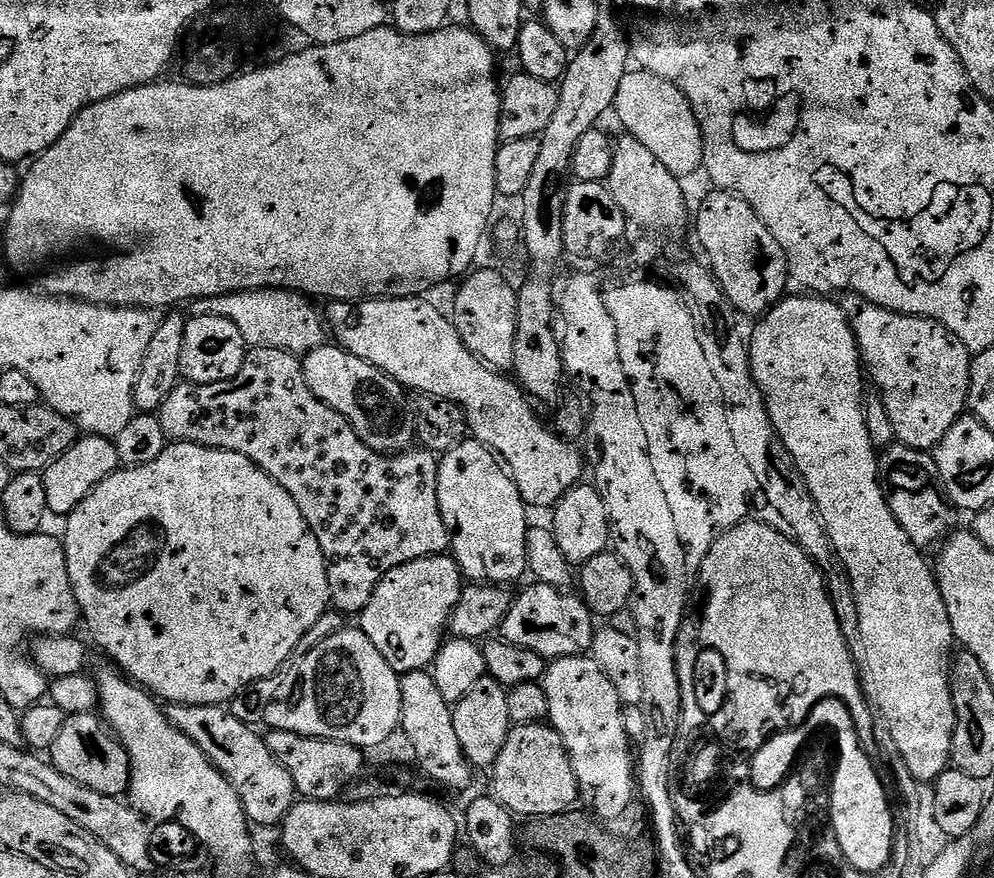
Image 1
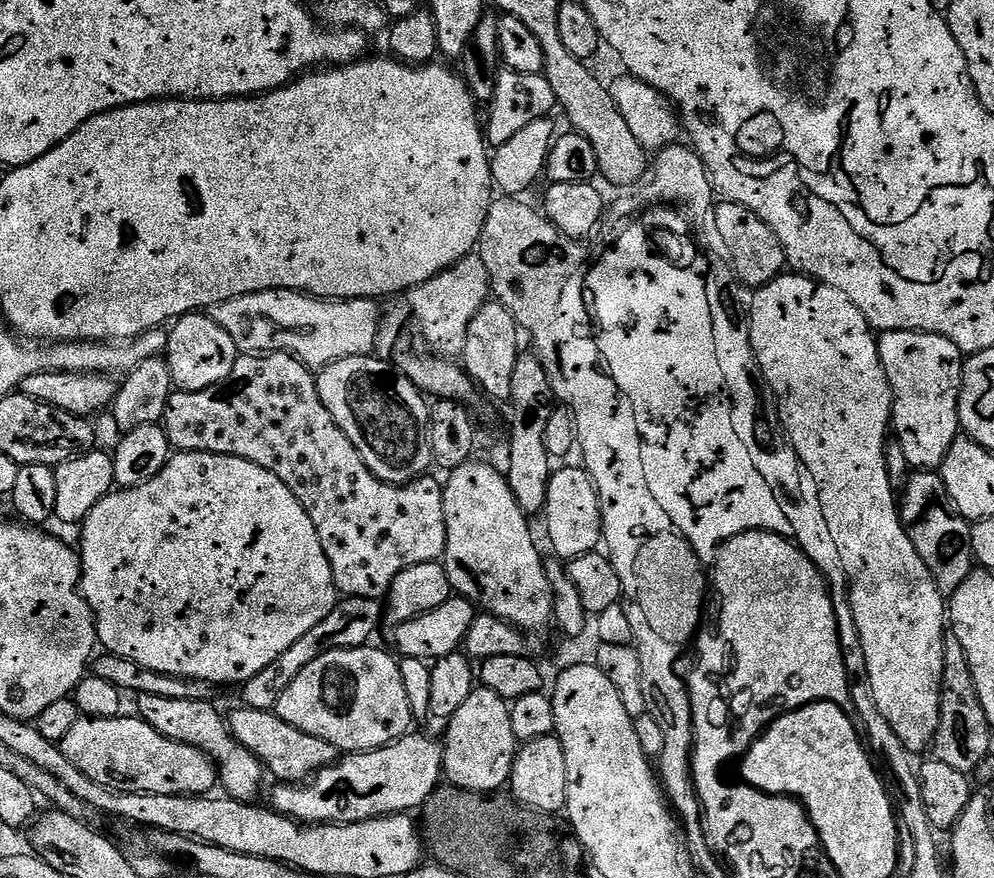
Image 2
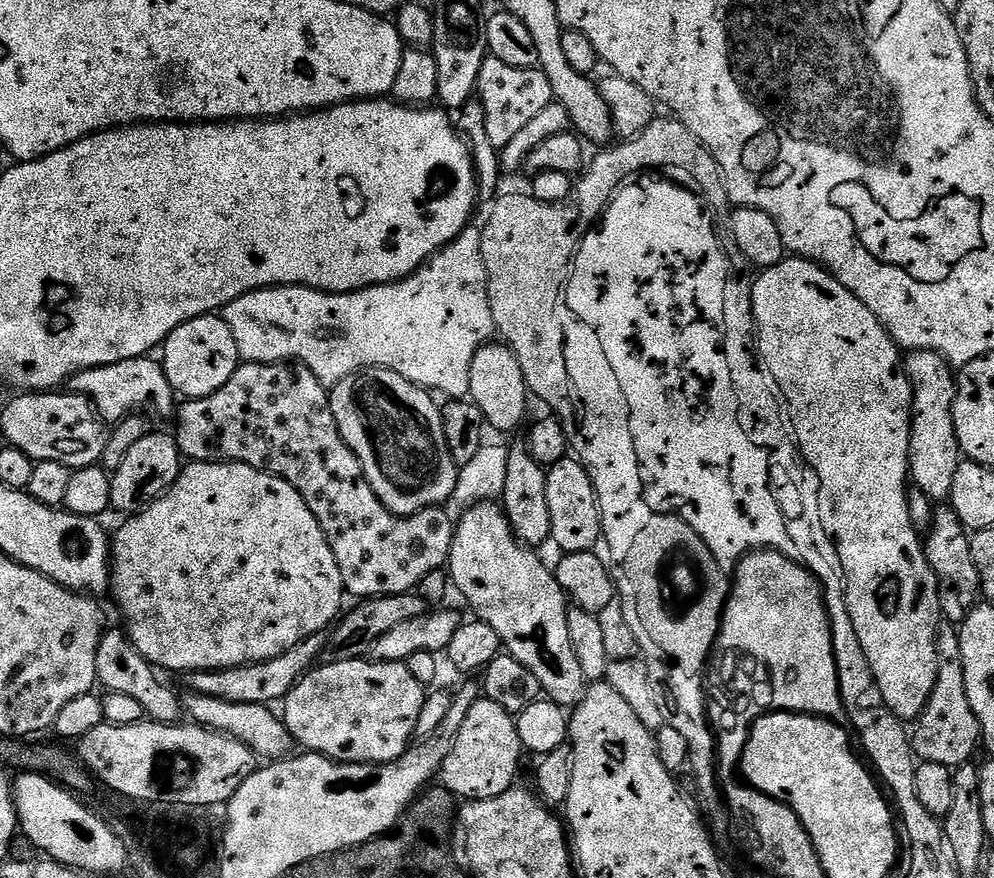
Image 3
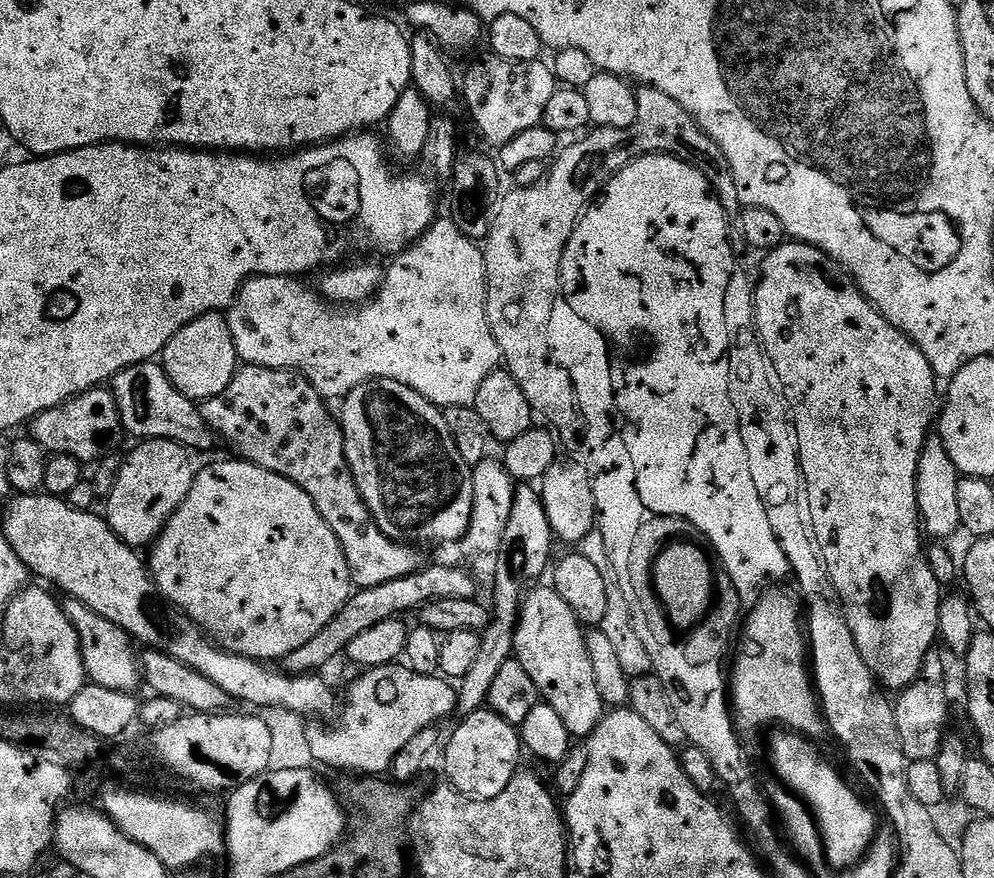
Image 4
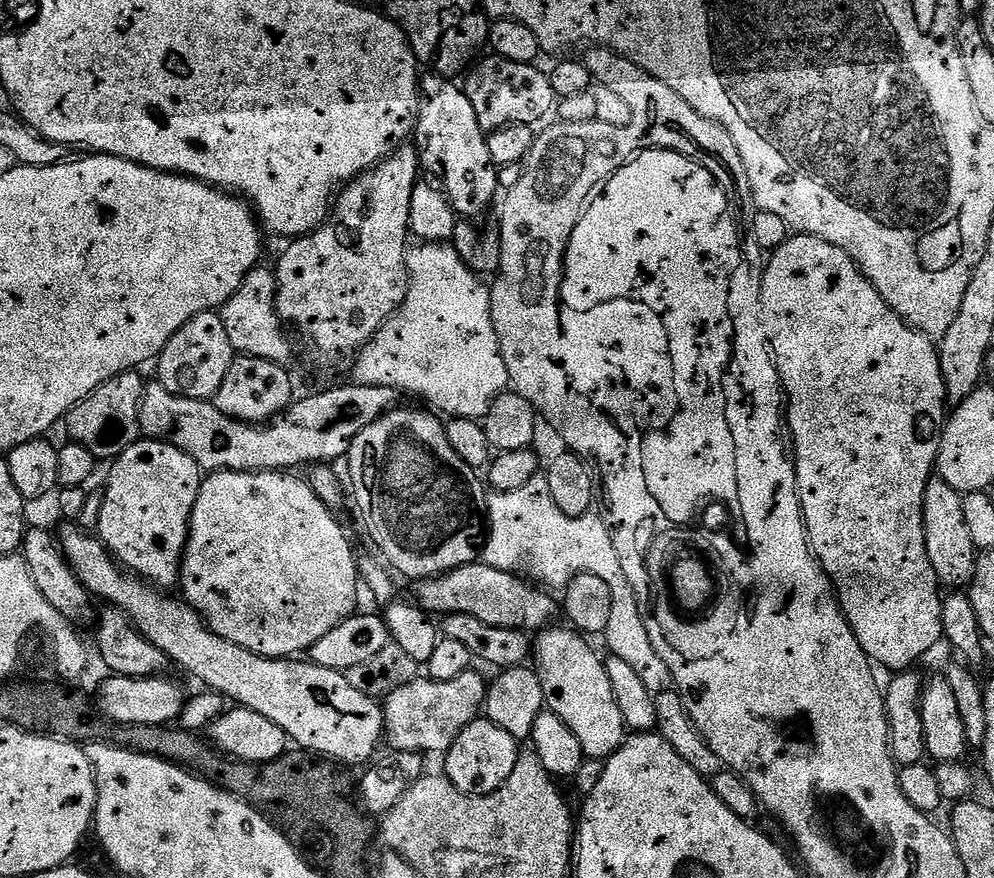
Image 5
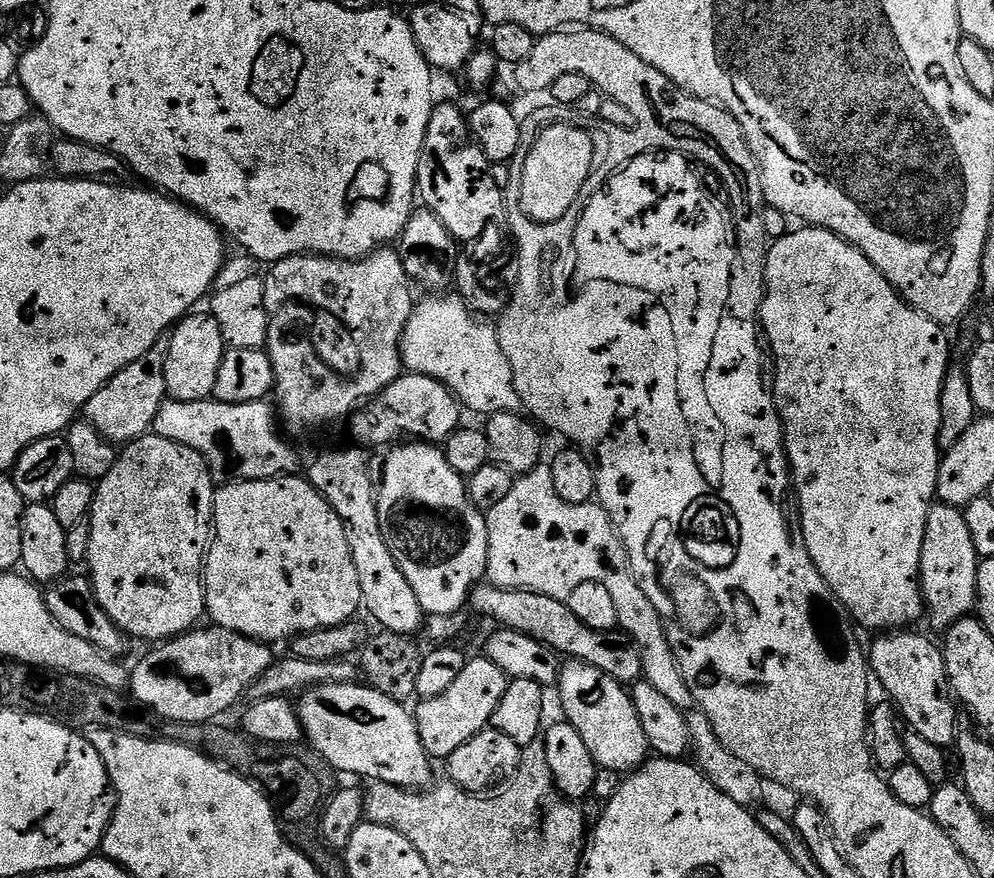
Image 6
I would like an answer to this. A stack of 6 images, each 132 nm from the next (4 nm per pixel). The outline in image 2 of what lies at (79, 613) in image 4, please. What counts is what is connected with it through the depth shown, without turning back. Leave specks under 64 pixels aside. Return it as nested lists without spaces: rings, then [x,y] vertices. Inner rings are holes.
[[[140,696],[140,709],[138,715],[145,720],[158,734],[170,738],[174,742],[182,742],[202,750],[216,763],[218,780],[229,797],[243,804],[259,801],[260,791],[264,788],[266,773],[264,763],[246,746],[242,746],[234,738],[234,734],[228,729],[228,721],[225,713],[220,713],[213,701],[190,702],[189,700],[175,700],[174,698],[158,698],[157,696]]]

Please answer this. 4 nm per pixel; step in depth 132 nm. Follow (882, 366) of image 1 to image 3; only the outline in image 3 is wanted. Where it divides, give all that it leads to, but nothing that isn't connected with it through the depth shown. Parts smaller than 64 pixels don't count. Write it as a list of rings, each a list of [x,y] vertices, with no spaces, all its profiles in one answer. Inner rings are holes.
[[[908,352],[904,360],[904,369],[912,383],[912,429],[908,451],[910,480],[933,502],[944,502],[950,497],[950,486],[954,486],[954,474],[962,462],[952,413],[957,373],[948,361],[933,352]]]

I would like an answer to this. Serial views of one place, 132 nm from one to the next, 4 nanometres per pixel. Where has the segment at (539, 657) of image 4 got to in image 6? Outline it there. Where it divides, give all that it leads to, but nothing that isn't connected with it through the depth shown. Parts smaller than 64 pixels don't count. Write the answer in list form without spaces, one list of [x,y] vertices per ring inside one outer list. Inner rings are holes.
[[[573,660],[561,667],[559,688],[560,704],[564,707],[563,719],[578,730],[597,768],[627,774],[649,759],[650,746],[646,742],[642,722],[638,722],[636,701],[625,685],[610,678],[610,674],[602,674],[602,670],[594,670],[594,666]]]

